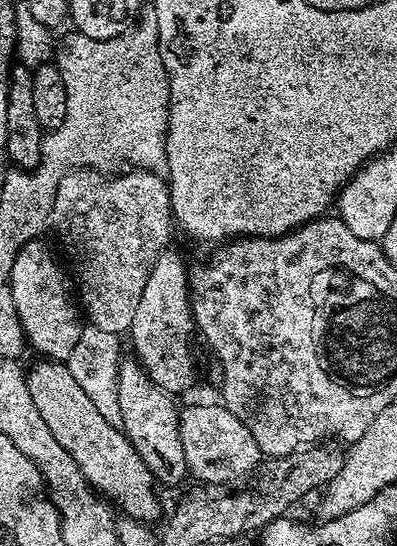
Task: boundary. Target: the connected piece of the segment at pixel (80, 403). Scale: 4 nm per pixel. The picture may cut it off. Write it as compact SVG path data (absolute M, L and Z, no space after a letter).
M36 362L40 363L34 364L32 368L29 366L26 371L30 397L34 397L34 405L38 413L42 413L42 421L46 421L58 445L62 445L62 449L74 457L88 484L105 500L111 501L117 508L120 506L127 518L155 524L155 519L160 515L160 499L156 496L157 484L146 461L142 461L123 430L110 425L110 421L98 413L86 389L74 381L74 373L70 373L67 362Z

